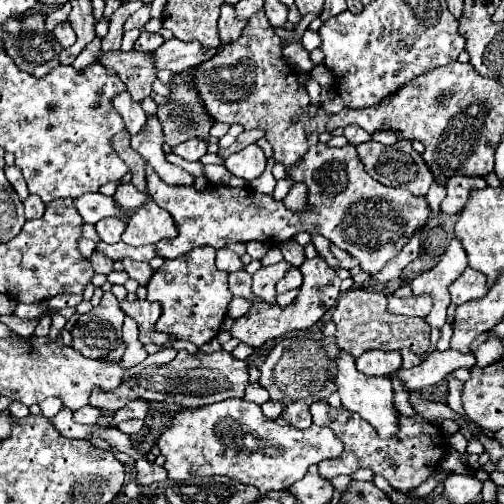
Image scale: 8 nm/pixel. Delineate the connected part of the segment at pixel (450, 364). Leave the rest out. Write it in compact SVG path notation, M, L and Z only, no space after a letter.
M436 349L420 365L416 365L412 369L398 369L396 373L404 379L406 391L412 393L412 391L440 383L450 371L454 371L458 367L470 369L474 363L476 363L476 359L472 353L458 353L454 349L446 349L446 351Z

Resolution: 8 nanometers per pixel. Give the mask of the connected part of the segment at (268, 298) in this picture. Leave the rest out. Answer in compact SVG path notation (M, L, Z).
M280 261L276 265L270 265L270 267L262 267L258 269L252 279L252 293L260 299L260 301L266 301L266 303L276 303L276 283L284 277L284 273L290 269L290 263L286 261Z

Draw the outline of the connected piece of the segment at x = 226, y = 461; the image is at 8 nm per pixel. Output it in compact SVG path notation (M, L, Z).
M226 399L174 413L172 425L158 437L158 447L166 457L164 469L172 481L184 483L204 475L226 475L242 485L256 487L262 497L268 497L270 491L288 489L306 475L310 465L342 453L342 441L338 441L332 429L318 425L308 429L282 427L268 419L256 403L244 399Z

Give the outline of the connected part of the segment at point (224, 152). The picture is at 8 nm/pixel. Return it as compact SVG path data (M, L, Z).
M252 129L252 131L242 131L238 137L236 137L236 141L228 147L228 149L220 149L218 151L218 155L220 157L230 157L232 153L236 153L236 151L240 151L240 149L244 149L246 145L250 145L250 143L256 143L258 139L262 139L264 137L264 133L262 133L262 129Z

